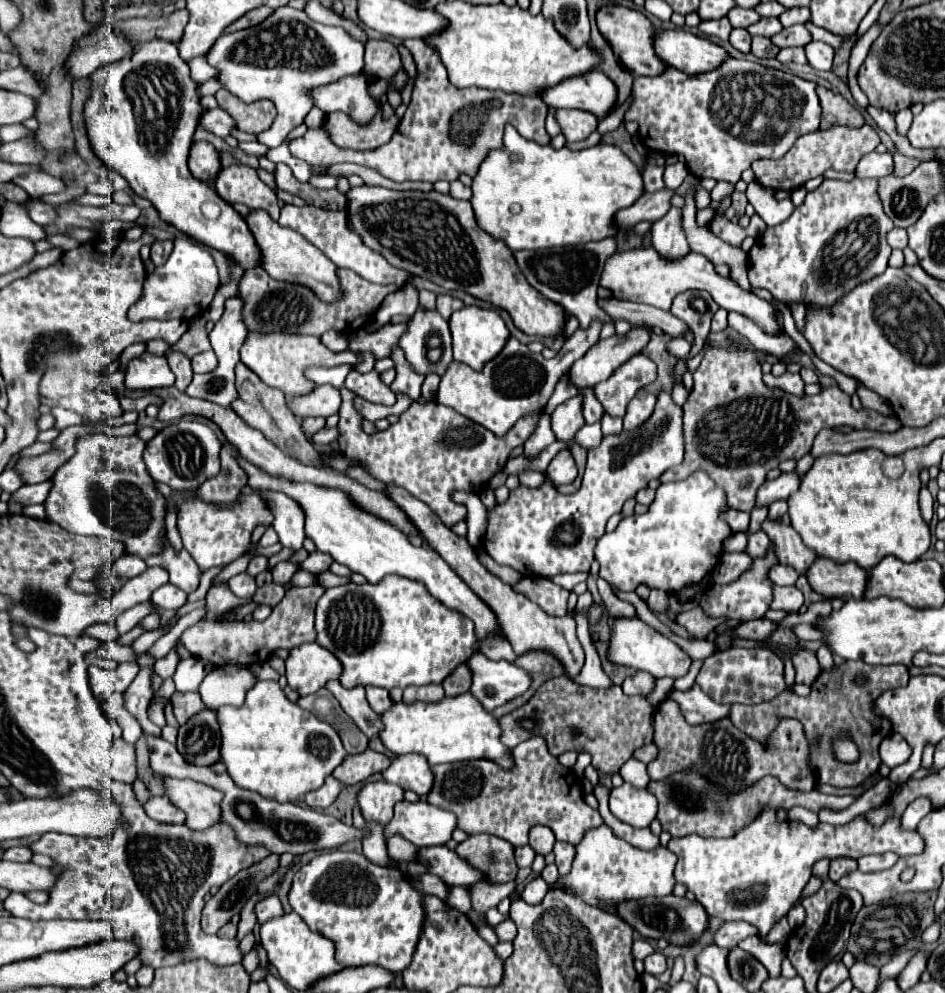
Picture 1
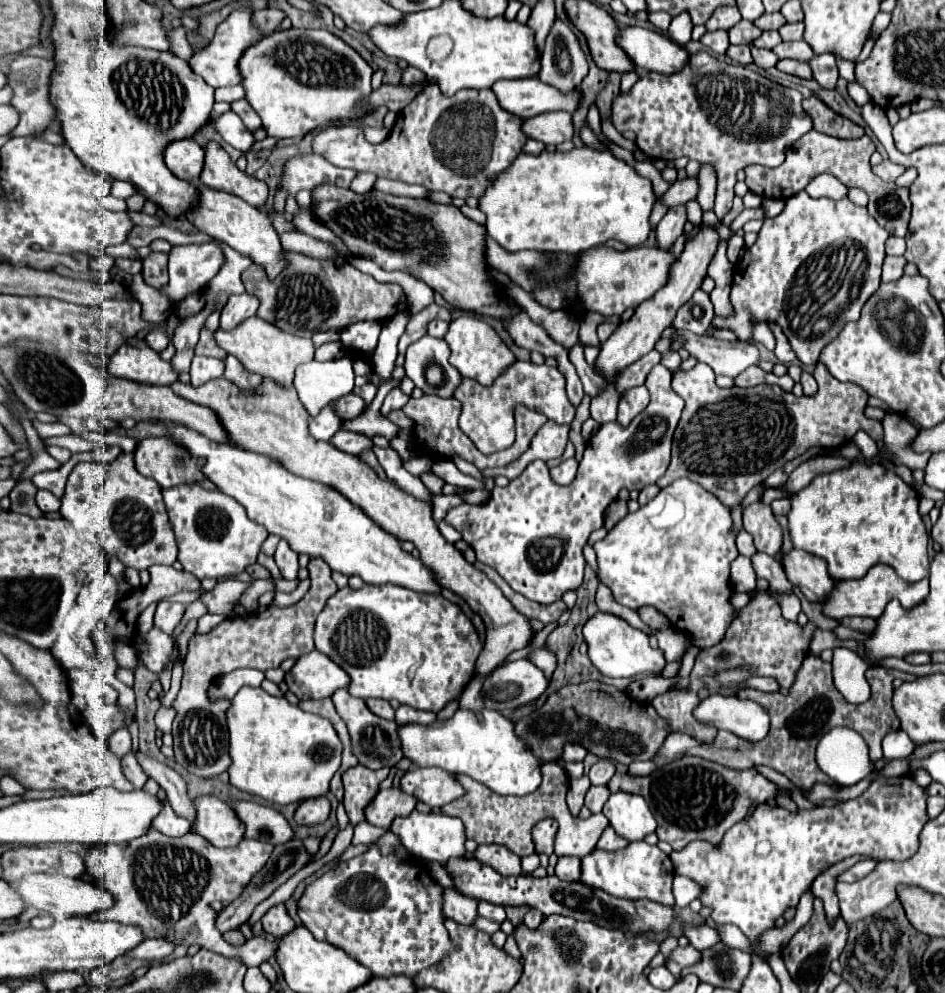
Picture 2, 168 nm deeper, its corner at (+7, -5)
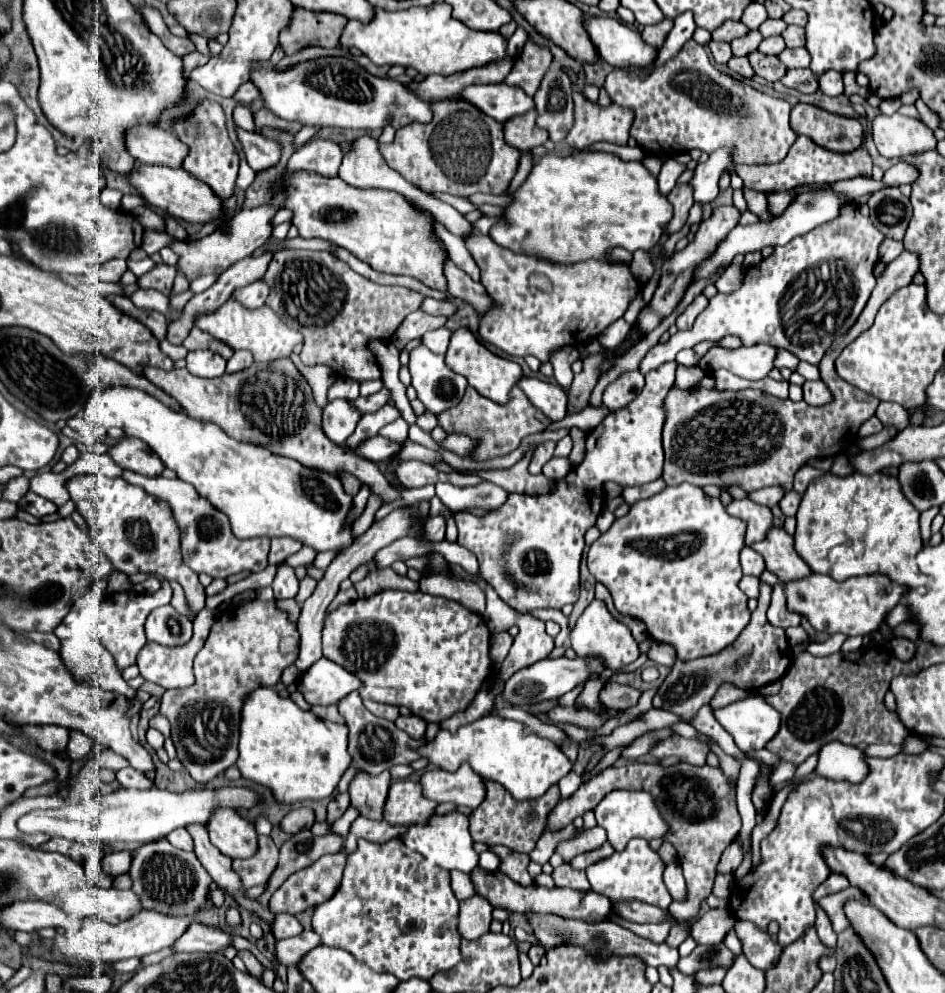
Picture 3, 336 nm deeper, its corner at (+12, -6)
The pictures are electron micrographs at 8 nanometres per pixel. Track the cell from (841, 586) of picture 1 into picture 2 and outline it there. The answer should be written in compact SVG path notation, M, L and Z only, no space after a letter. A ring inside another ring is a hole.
M791 550L783 558L783 570L791 584L795 584L809 602L823 602L835 588L825 560L803 550Z

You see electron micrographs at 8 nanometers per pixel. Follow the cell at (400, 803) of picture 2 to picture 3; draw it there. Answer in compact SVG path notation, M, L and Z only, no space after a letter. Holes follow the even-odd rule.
M410 779L390 785L390 797L386 801L386 821L392 825L426 825L436 809L436 801L430 801L422 793L422 785Z

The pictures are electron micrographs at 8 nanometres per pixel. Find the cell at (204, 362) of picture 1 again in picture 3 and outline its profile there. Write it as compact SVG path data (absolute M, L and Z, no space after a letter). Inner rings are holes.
M190 351L188 357L188 369L190 373L198 375L198 377L220 377L224 375L224 369L226 369L226 361L214 353L214 351Z

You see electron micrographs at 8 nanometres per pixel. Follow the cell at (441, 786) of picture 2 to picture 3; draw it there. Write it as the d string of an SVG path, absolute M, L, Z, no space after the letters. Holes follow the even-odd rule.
M462 765L458 771L450 773L444 769L428 771L420 779L426 797L438 803L452 801L460 807L476 809L486 797L486 783L484 779L474 773L468 765Z

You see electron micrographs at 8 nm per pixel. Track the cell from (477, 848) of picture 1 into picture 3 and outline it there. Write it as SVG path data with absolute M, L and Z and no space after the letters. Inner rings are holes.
M502 845L490 847L500 857L500 871L506 873L512 881L518 881L520 885L532 885L532 877L528 875L528 863L530 857L526 853L512 851Z

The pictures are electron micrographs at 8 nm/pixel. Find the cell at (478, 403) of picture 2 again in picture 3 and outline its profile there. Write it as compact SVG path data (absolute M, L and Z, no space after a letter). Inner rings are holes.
M522 377L522 381L518 381L518 387L528 395L532 405L542 409L542 413L546 413L552 421L566 417L568 399L564 389L556 383L548 383L536 377Z

